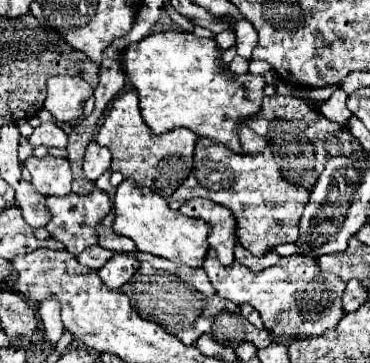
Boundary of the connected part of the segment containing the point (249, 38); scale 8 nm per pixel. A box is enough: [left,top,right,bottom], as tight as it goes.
[233,19,257,59]

